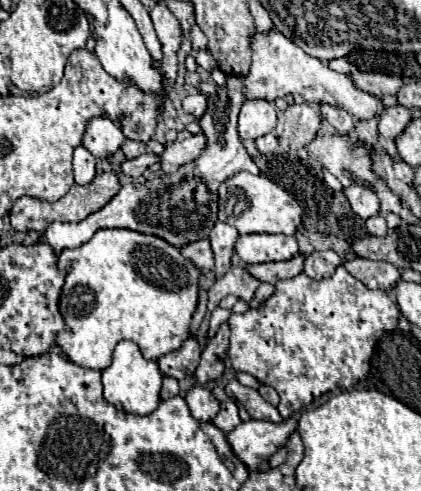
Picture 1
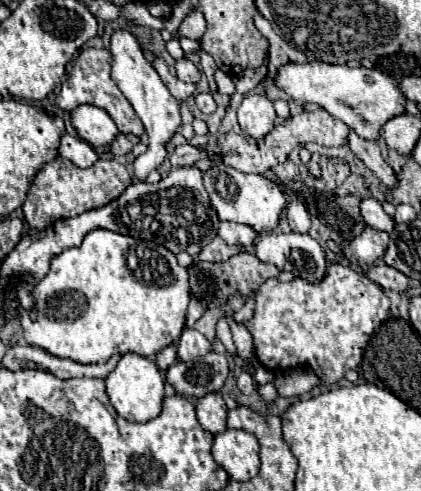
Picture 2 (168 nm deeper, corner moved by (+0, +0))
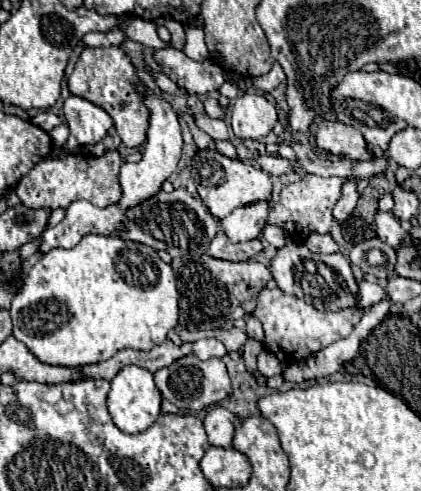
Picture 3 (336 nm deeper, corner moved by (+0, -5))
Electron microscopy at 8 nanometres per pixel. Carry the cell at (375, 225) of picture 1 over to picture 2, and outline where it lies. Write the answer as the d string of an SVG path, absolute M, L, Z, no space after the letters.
M370 226L364 228L364 232L350 242L350 248L352 248L354 256L362 266L370 266L376 260L380 260L386 252L386 246L388 246L388 234L386 232L376 232Z

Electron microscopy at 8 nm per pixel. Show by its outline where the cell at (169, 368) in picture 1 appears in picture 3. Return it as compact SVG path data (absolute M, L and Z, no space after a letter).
M198 339L192 343L192 353L198 359L210 359L210 357L224 357L226 349L216 339Z

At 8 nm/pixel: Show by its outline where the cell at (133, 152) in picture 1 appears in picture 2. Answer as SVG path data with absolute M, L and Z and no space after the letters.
M118 134L114 140L112 140L112 144L110 144L110 154L114 154L114 156L122 156L122 154L128 154L130 150L132 150L132 140L130 140L130 136L126 136L126 134Z

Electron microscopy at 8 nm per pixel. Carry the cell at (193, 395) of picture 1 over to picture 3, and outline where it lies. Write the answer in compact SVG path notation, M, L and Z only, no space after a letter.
M222 405L210 407L208 415L204 417L204 429L208 433L210 445L230 447L232 433L234 433L234 421L236 421L236 417L228 409L224 409Z

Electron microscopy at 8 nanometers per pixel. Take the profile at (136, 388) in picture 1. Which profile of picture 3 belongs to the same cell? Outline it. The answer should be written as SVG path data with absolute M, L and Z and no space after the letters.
M126 365L110 383L112 389L108 393L108 411L116 427L122 429L124 433L146 431L158 419L162 403L162 395L154 383L152 373L148 373L148 369L140 369L138 365Z

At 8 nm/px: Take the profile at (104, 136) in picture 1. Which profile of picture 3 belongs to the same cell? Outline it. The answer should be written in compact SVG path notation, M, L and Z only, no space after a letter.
M74 95L64 101L64 117L70 127L66 149L98 143L108 135L108 129L112 127L112 117L102 107Z

